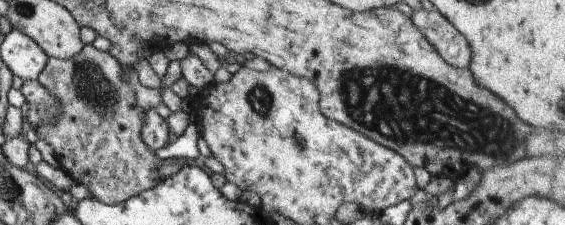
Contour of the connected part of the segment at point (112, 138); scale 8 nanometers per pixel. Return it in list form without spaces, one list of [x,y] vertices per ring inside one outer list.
[[[83,45],[80,53],[70,59],[47,58],[47,63],[36,79],[59,104],[59,114],[48,123],[35,127],[38,139],[43,139],[53,151],[58,167],[80,184],[89,195],[106,205],[122,203],[161,182],[156,171],[158,158],[141,140],[143,111],[137,106],[135,93],[123,78],[121,65],[108,52]]]

